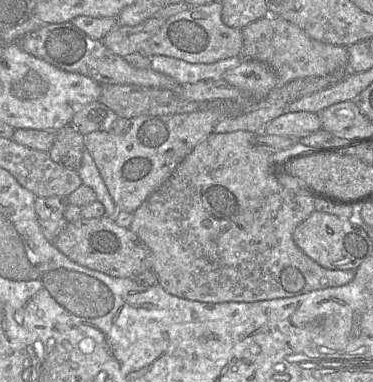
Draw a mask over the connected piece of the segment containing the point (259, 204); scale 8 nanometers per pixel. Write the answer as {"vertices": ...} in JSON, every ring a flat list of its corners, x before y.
{"vertices":[[249,131,211,133,185,157,165,183,134,211,133,221,129,229,149,249,151,255,150,269,156,273,159,285,167,293,184,299,207,303,255,302,295,297,320,289,343,286,355,277,356,270,330,270,320,266,295,244,293,232,300,223,315,211,315,199,303,193,298,185,285,183,283,180,279,182,270,175,268,165,273,160,275,153,258,151,255,147,255,137,256,134]]}

